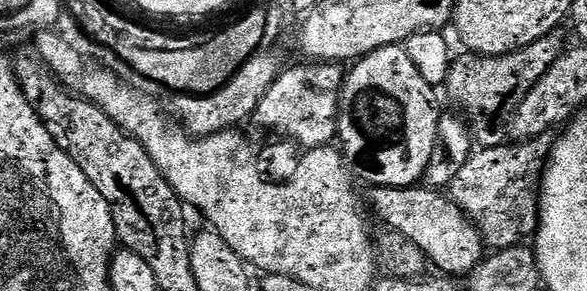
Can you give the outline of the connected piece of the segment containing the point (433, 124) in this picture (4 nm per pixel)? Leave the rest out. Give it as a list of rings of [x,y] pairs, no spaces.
[[[393,44],[387,48],[376,50],[372,54],[363,56],[361,60],[353,65],[351,72],[345,73],[342,81],[342,96],[338,100],[338,116],[337,116],[337,143],[340,145],[340,151],[345,159],[347,169],[355,177],[358,176],[366,183],[366,186],[373,187],[394,187],[394,188],[413,188],[419,183],[418,180],[426,172],[426,167],[430,164],[430,159],[434,156],[434,150],[439,147],[438,141],[438,120],[440,117],[440,109],[434,105],[435,89],[429,82],[422,77],[420,70],[416,70],[416,66],[412,62],[412,58],[408,58],[405,47]]]

